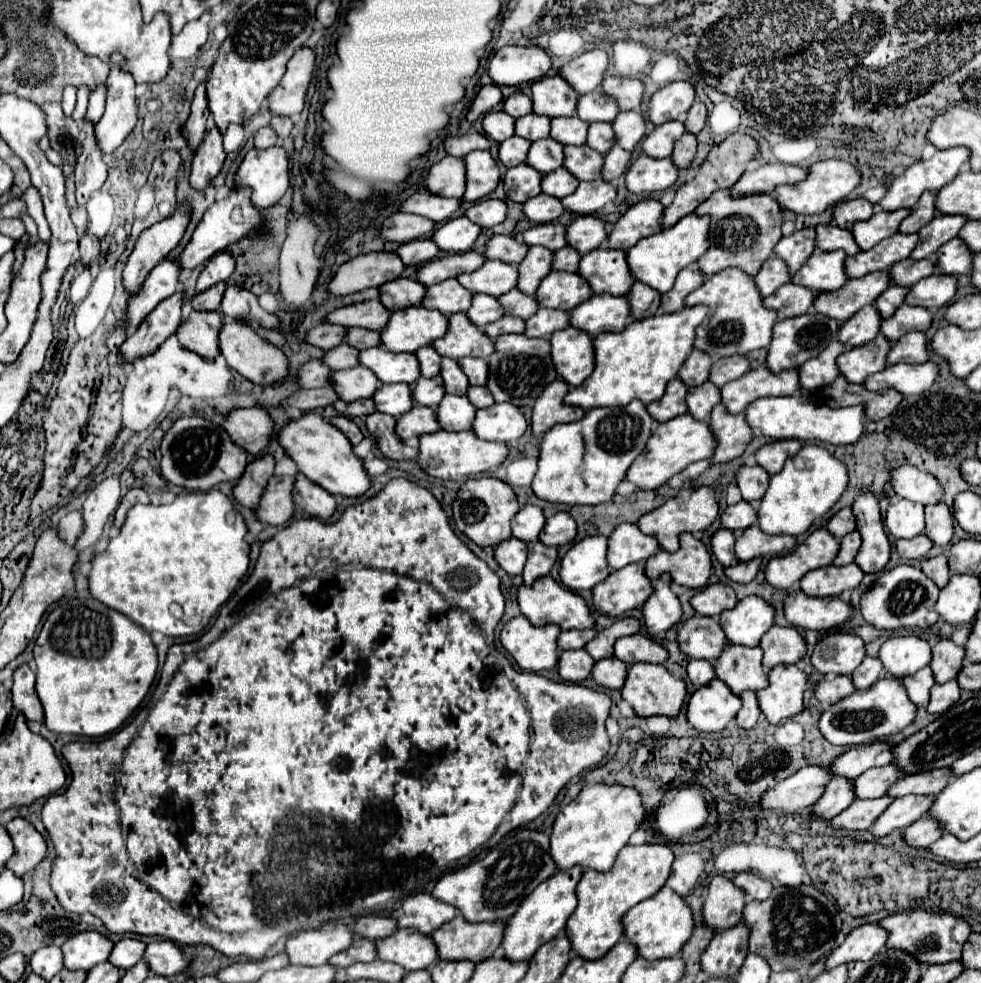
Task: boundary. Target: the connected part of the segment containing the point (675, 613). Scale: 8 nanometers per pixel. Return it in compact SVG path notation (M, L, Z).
M664 573L660 579L654 581L656 595L642 607L646 617L646 629L650 637L658 637L660 633L666 633L682 619L682 605L678 597L670 589L672 577Z

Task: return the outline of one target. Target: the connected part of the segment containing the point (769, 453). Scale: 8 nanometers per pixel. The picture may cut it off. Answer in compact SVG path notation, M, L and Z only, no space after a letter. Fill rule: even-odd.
M788 439L784 443L768 443L756 451L756 461L762 465L770 475L776 475L782 471L788 457L796 455L796 451L802 449L802 443L796 439Z

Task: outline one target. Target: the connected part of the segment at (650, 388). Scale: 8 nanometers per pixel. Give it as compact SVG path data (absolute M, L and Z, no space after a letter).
M696 305L696 307L684 307L678 313L660 313L654 315L650 319L644 321L632 321L626 325L624 331L620 333L600 333L594 337L594 371L592 375L576 389L570 389L564 397L566 405L572 407L582 407L584 411L596 409L596 407L624 407L628 405L632 399L640 399L644 405L658 401L664 395L666 383L670 379L676 377L678 369L682 367L682 363L686 361L686 357L692 351L692 343L694 343L694 331L696 327L704 321L708 309L704 305Z

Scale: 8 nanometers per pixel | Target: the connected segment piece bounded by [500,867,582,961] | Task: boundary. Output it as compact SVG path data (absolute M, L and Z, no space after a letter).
M574 867L572 871L560 871L552 875L548 881L540 883L540 887L536 887L536 891L532 891L532 895L528 895L528 899L520 903L516 915L512 915L512 919L508 919L504 927L504 937L500 943L504 949L502 953L504 959L530 961L542 943L548 943L566 927L568 917L576 909L576 885L580 877L582 877L580 867Z

